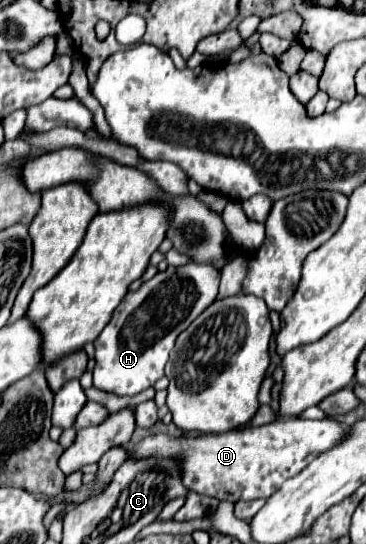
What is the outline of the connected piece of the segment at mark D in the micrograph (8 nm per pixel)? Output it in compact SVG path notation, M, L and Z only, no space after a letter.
M280 418L264 426L248 426L244 430L232 430L226 434L208 434L208 436L146 436L130 458L148 458L148 456L176 456L182 460L182 480L188 490L198 494L208 494L218 500L254 500L272 496L280 484L306 468L308 456L318 456L342 434L350 430L334 418L324 420L304 420L304 418Z

